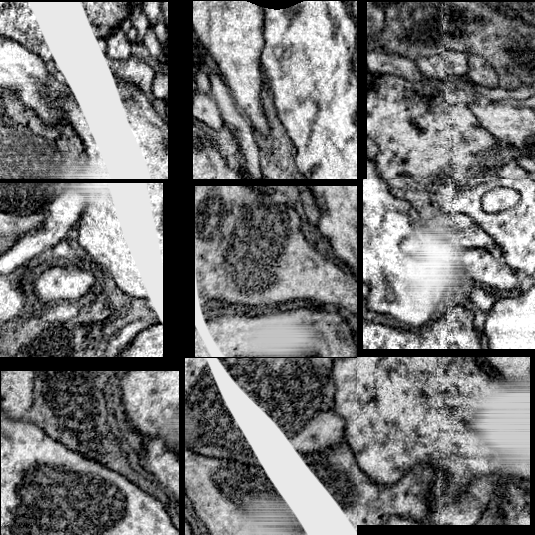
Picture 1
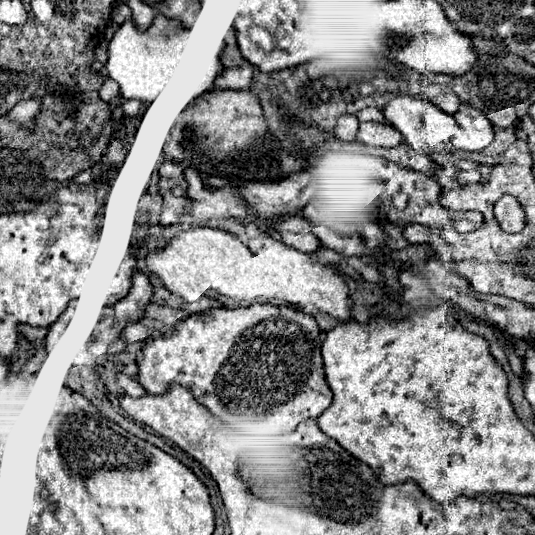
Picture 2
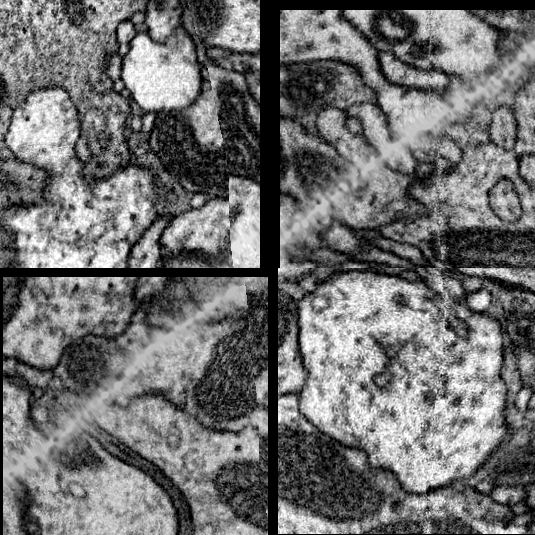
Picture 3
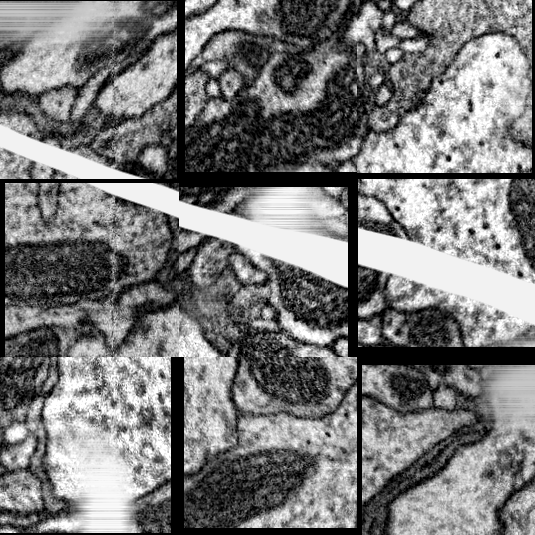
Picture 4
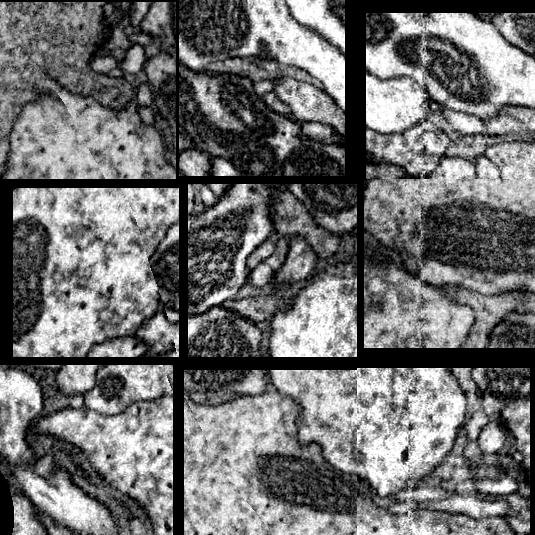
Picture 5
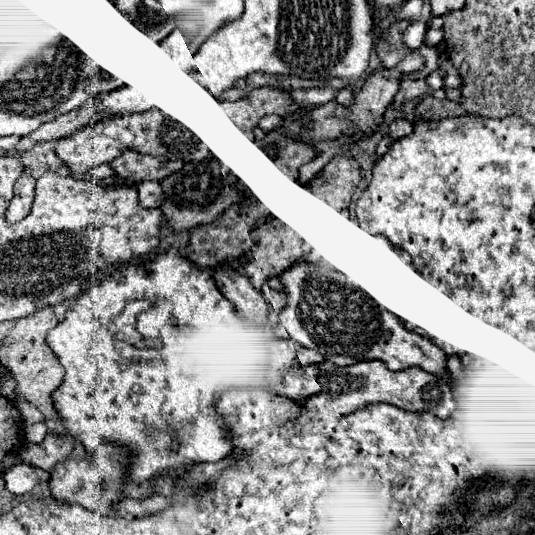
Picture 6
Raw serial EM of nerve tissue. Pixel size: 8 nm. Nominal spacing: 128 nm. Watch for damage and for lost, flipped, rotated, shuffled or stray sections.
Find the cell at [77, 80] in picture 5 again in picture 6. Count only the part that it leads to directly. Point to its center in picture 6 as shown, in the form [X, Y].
[503, 41]

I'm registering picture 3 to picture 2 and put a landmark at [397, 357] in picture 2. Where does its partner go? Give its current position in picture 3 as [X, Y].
[386, 329]

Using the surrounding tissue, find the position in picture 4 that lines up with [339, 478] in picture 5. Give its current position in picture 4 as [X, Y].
[195, 490]

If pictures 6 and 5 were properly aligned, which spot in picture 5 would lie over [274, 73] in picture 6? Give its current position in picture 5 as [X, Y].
[255, 52]

